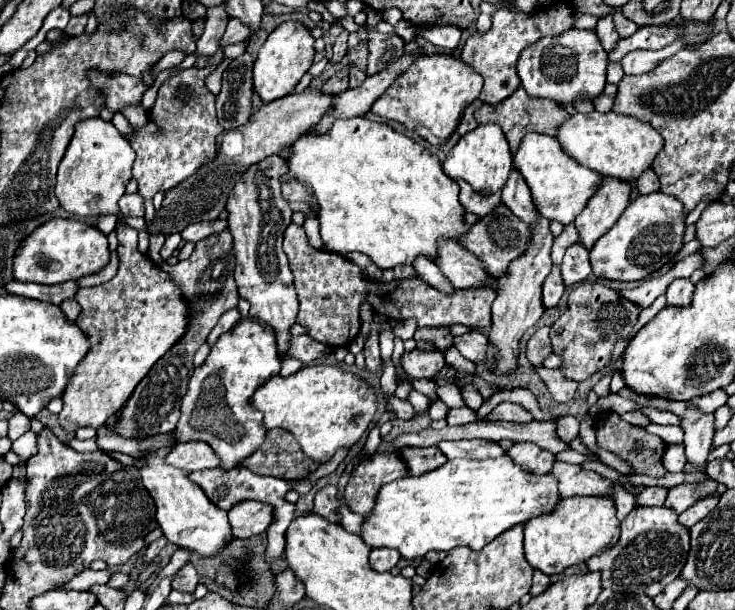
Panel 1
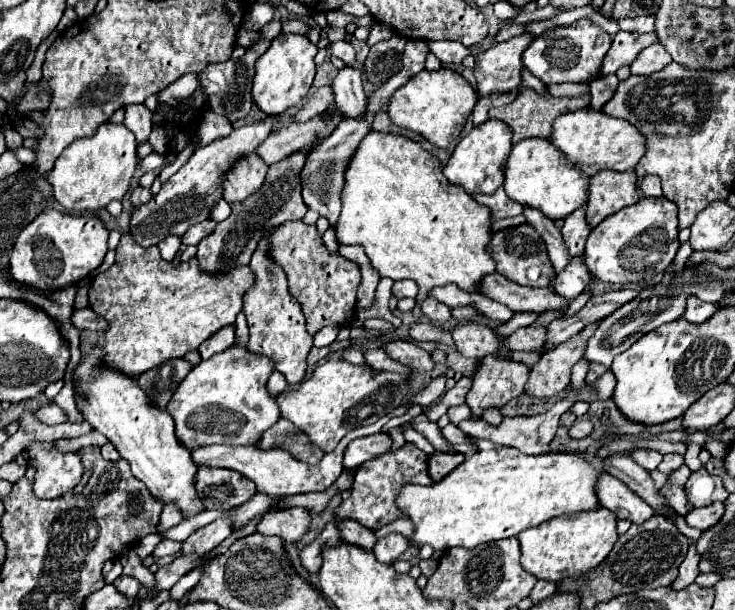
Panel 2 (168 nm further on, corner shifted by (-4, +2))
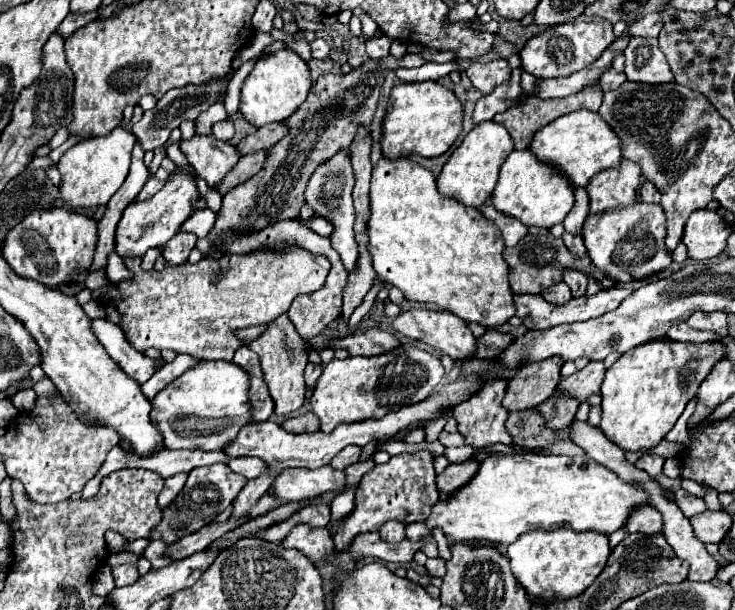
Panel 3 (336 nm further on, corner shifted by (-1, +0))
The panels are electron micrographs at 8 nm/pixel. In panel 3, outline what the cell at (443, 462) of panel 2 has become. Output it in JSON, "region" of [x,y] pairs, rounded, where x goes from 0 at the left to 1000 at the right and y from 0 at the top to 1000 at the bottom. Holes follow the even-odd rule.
{"region":[[[634,754],[626,761],[610,761],[607,770],[593,780],[596,803],[601,810],[618,807],[626,793],[631,793],[631,787],[637,787],[637,780],[642,780],[642,774],[648,770],[648,761],[650,761],[648,754]]]}

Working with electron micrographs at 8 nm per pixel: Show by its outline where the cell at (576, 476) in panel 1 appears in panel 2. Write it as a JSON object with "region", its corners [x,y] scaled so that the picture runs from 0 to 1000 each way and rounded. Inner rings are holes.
{"region":[[[818,777],[812,813],[815,813],[815,826],[831,836],[842,852],[875,859],[880,856],[880,849],[891,843],[886,830],[880,830],[872,816],[867,816],[859,803],[853,803],[848,790],[842,790],[839,784],[831,784],[829,777]]]}

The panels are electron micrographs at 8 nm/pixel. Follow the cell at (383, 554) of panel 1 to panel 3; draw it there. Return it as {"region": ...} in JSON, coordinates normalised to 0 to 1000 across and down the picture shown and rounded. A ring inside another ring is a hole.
{"region":[[[539,852],[522,859],[522,866],[517,866],[517,882],[525,892],[544,892],[550,885],[550,859],[544,859]]]}

